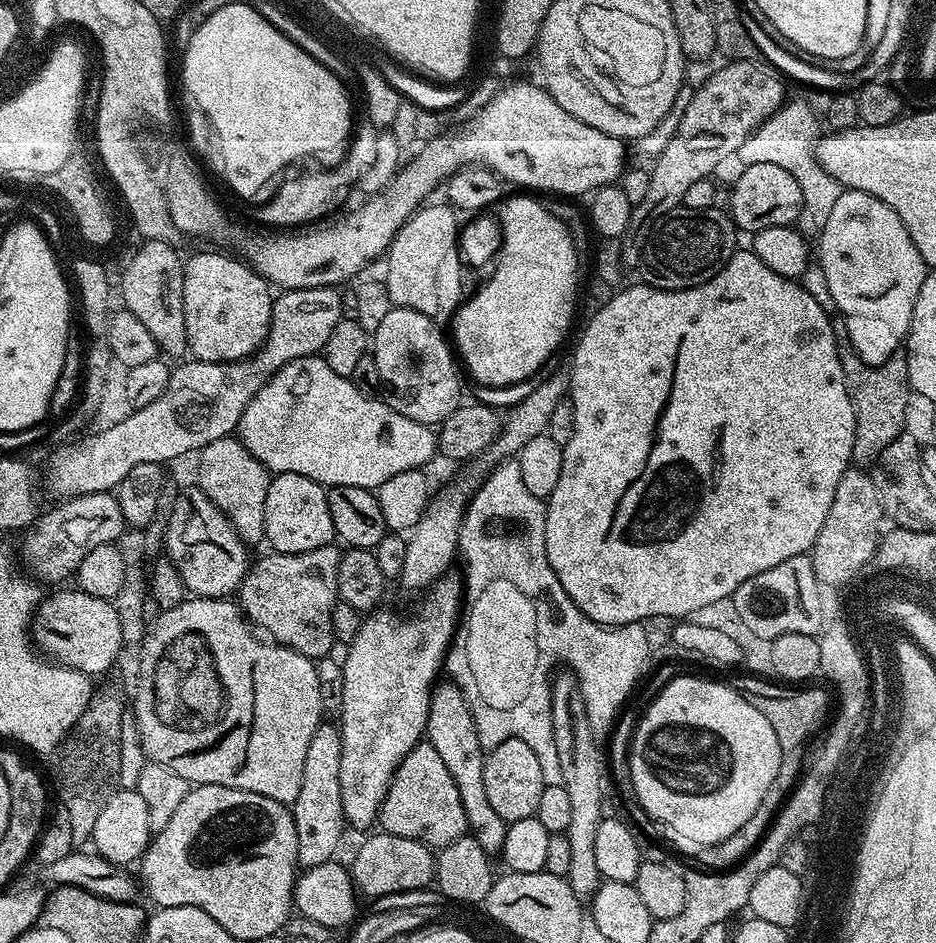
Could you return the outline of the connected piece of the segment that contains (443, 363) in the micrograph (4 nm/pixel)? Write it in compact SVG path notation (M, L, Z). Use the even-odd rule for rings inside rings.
M394 306L370 344L370 355L376 360L383 391L388 391L387 404L398 410L398 414L429 426L443 424L462 403L460 376L456 373L458 360L440 328L437 321L418 314L418 310Z

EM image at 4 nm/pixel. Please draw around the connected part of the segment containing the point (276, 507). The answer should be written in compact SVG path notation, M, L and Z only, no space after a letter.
M289 472L275 473L268 481L266 490L266 526L264 535L271 551L285 552L286 554L302 554L306 550L318 550L318 546L326 546L333 543L332 519L330 518L330 506L325 485L314 482L310 478L302 478L302 474L290 474Z

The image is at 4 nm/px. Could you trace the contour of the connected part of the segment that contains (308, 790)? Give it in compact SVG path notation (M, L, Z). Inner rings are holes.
M321 722L314 730L314 738L310 738L310 747L306 749L306 762L302 765L302 787L298 790L298 798L290 806L294 818L294 834L298 834L297 865L301 869L317 868L333 859L340 848L340 839L346 833L346 821L342 810L342 778L338 778L342 770L342 738L339 727L335 723Z

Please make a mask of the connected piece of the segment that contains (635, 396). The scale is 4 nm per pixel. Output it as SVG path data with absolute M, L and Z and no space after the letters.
M738 250L726 262L726 266L714 278L705 284L693 288L683 288L677 292L668 292L665 288L654 288L647 282L639 282L633 288L624 286L593 314L576 344L576 353L572 356L572 372L570 371L570 399L574 410L574 435L570 442L564 445L562 458L562 475L558 477L558 486L554 486L554 494L550 494L546 501L544 514L544 541L546 542L546 558L558 578L562 582L562 590L594 622L605 626L617 624L638 624L654 618L666 616L669 618L688 618L692 613L702 610L709 602L718 602L718 598L731 598L736 593L738 586L754 574L762 574L762 570L770 570L778 566L778 562L786 562L795 556L811 553L812 543L818 538L818 530L822 530L822 522L826 522L826 514L830 510L830 502L834 502L834 490L838 490L838 482L842 474L853 463L852 447L856 433L856 415L852 409L852 395L848 393L848 384L844 381L842 362L838 362L838 346L836 335L832 329L832 316L829 309L819 304L813 296L804 289L803 283L795 279L788 279L782 274L776 274L770 267L762 262L751 250Z

